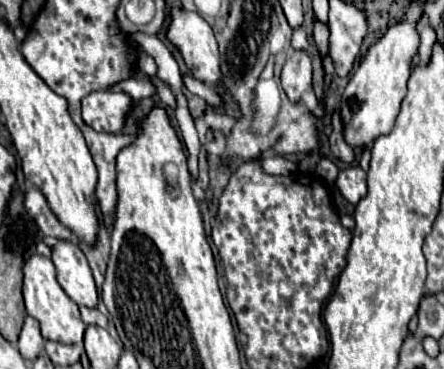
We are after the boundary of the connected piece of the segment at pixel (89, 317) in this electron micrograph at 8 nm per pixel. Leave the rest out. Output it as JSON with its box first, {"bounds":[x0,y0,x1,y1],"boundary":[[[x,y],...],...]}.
{"bounds":[81,307,107,327],"boundary":[[[81,307],[81,319],[87,323],[87,325],[101,325],[101,327],[107,327],[107,317],[99,311],[99,309],[89,309],[89,307]]]}

